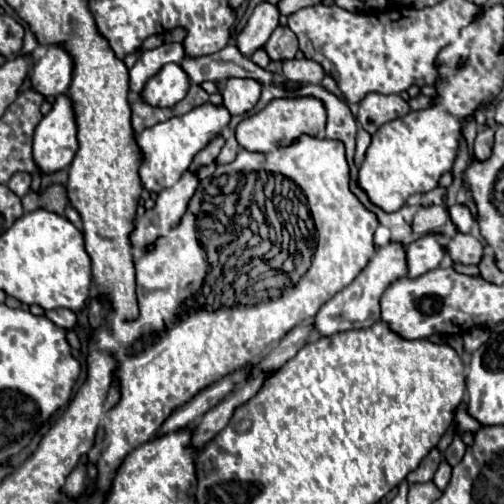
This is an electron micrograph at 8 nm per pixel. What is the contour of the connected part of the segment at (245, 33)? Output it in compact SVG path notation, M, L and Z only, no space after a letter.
M262 1L250 15L244 29L238 33L238 39L236 39L238 51L242 51L242 55L250 57L254 51L262 49L266 45L268 37L272 35L272 31L278 27L278 17L280 17L278 7Z

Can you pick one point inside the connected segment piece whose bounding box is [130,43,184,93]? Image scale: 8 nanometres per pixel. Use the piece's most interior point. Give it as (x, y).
(151, 62)

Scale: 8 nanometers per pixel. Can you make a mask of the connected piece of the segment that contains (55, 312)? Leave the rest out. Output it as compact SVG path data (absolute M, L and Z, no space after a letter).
M52 309L46 311L46 317L64 329L72 329L76 325L76 313L70 309Z

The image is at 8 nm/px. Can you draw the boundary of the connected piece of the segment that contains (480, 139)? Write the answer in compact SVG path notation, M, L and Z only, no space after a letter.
M482 127L474 139L474 155L484 161L490 157L494 145L494 129L492 127Z

